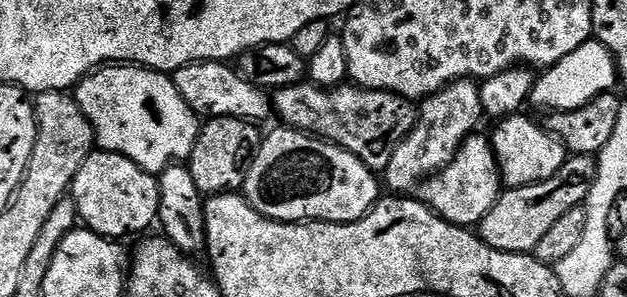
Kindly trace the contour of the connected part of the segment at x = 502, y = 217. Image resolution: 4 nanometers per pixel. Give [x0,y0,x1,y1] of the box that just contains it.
[478,155,597,254]

